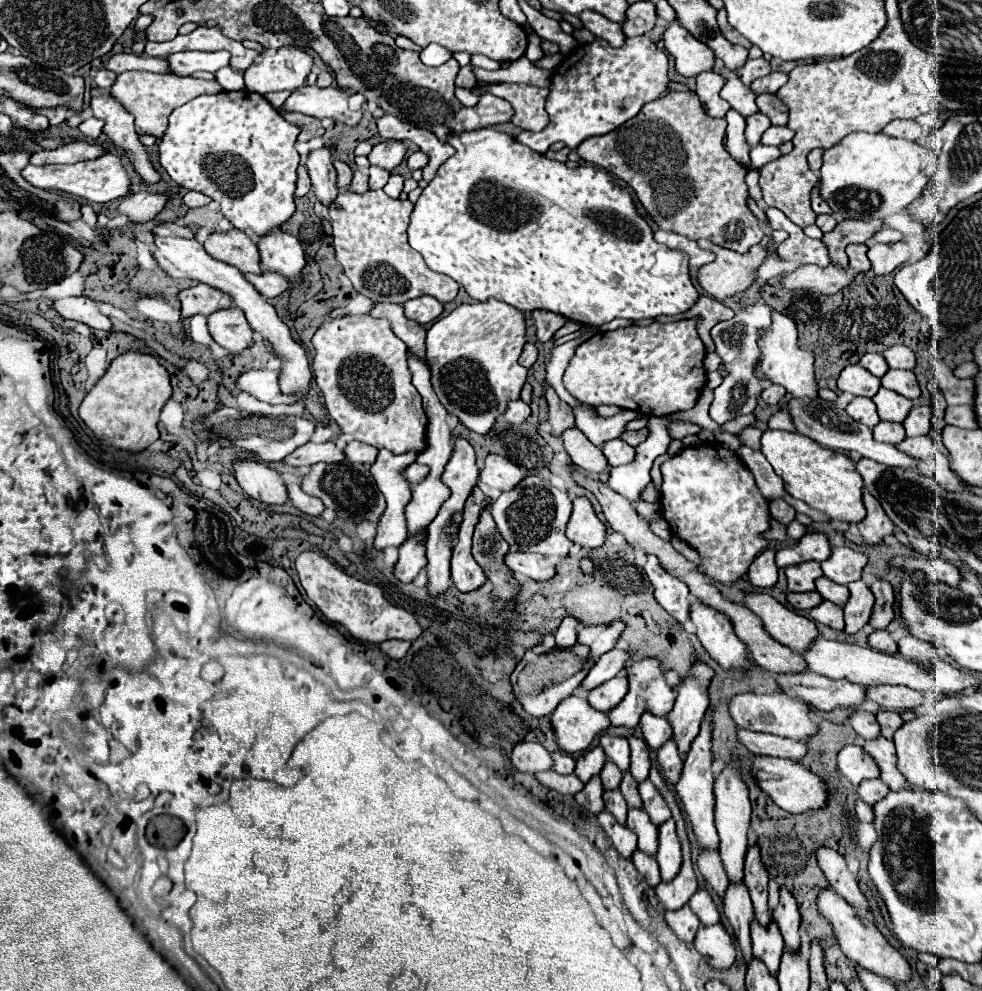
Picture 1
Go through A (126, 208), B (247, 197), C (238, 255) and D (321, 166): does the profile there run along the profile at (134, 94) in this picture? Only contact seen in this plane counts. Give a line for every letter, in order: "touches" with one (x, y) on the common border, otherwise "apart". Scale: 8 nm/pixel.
A: apart
B: touches (184, 103)
C: apart
D: apart

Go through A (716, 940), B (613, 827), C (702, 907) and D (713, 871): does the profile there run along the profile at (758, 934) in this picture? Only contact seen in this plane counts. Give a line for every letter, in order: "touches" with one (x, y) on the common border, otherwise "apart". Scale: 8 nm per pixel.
A: apart
B: apart
C: apart
D: apart

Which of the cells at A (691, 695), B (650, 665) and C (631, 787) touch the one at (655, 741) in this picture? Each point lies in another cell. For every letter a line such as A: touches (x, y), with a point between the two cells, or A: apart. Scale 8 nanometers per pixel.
A: touches (670, 724)
B: touches (652, 712)
C: apart

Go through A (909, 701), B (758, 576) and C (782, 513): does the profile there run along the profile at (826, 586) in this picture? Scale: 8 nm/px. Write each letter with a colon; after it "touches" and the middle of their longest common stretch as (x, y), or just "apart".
A: apart
B: apart
C: apart

